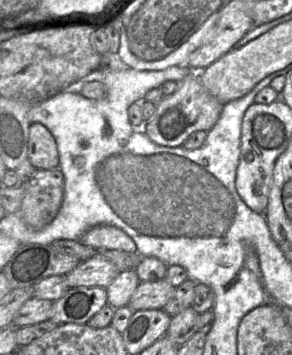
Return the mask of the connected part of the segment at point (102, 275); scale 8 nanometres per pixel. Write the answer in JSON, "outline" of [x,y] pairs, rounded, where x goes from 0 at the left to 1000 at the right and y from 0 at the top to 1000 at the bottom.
{"outline":[[[349,713],[277,738],[226,775],[236,811],[353,808],[366,811],[408,775],[411,761]]]}

